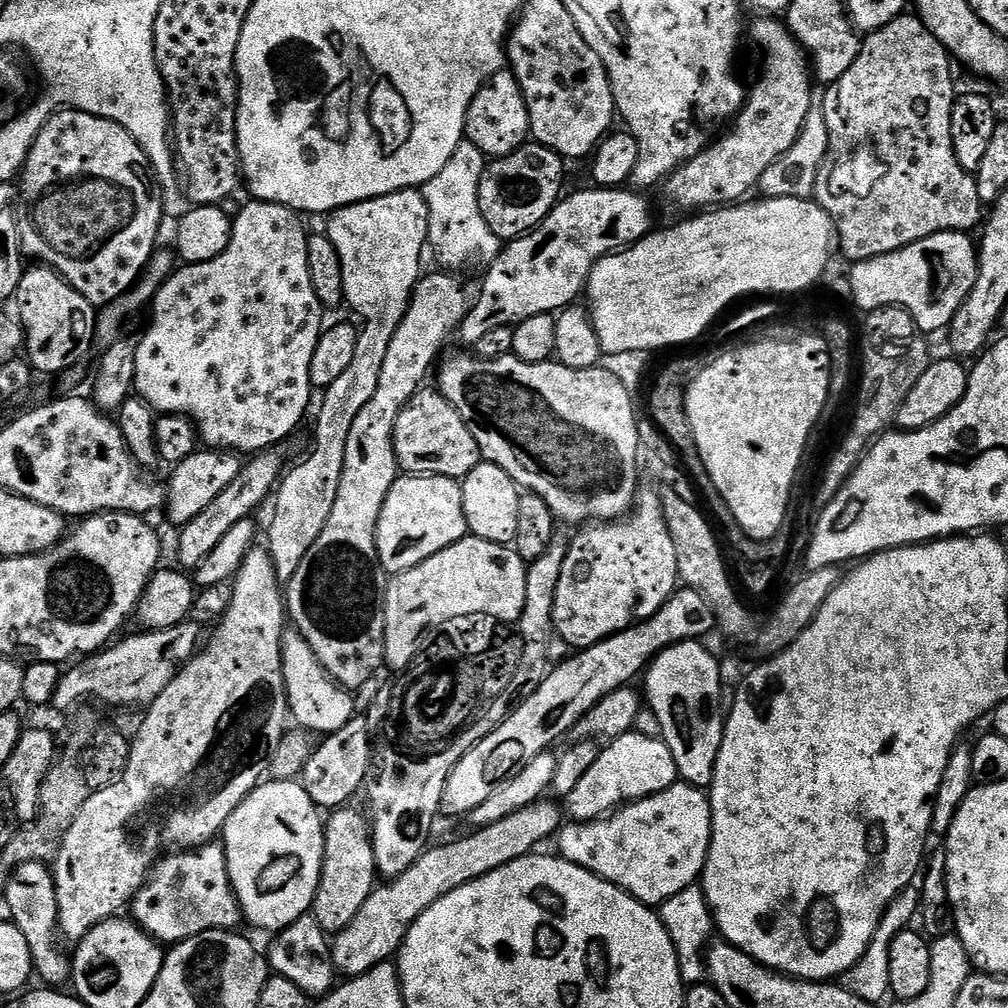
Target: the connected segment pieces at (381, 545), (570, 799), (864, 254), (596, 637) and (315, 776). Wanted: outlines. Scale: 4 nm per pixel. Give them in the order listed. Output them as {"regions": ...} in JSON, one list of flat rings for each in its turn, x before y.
{"regions":[[[401,475,392,484,390,494,386,494,384,505,376,527,376,549,380,564,385,572,395,574,405,572,449,548,454,542,469,535,466,514,462,510,462,490,457,481,448,476]],[[633,730,607,741,601,747,598,762,582,774,578,786,574,786,572,793,566,797,566,812,576,822,598,820,615,812,625,802,641,800,666,790,677,780,678,766,664,739]],[[905,14,894,18,890,26,882,26,882,30,867,33,863,37,858,58,854,58,854,66,842,74,833,84,827,85,822,111,826,118,828,131,828,149,824,155,822,166,818,170,814,199,820,209,832,220,835,239,838,241,838,252,848,259,848,262,873,260,882,254,890,254,894,250,902,250,922,238,930,238,939,232,971,233,972,227,979,225,982,220,982,205,975,175,967,172,958,162,954,154,954,142,950,138,950,114,958,95,956,84,952,81,953,61,942,42,927,29,926,25,916,14]],[[641,491,634,511,619,522,597,522,571,537,558,594,553,629,569,649,589,648,632,624,650,619,677,591,680,571,674,538,664,525,661,493]],[[356,714,340,730,325,735,317,743,314,754,306,762,302,773,306,794,310,794,310,798,320,810,345,807,351,801,348,799,364,788,364,779,368,777,371,761,372,735,368,732,368,722,363,715]]]}

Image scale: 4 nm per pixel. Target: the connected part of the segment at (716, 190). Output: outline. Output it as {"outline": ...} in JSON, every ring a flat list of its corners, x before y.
{"outline":[[772,14,756,19,760,20,754,21,749,28,747,25,746,36,760,47,764,65,760,68,756,85,747,93,744,107,736,113,734,123,723,135,713,139,693,160,675,168,663,181,665,198,680,208,712,210,743,201,749,195,747,192,759,185,762,174,766,174,766,170,770,170,770,166,794,146,798,134,802,134,806,118,814,111,814,78,804,49,783,19]]}

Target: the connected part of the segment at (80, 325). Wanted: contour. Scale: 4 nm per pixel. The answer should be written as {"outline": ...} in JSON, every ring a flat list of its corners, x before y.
{"outline":[[32,266,18,282,14,305,24,323,24,340,28,343,26,360,37,373,63,374,77,367,80,359,94,348,98,308,87,301,52,267]]}

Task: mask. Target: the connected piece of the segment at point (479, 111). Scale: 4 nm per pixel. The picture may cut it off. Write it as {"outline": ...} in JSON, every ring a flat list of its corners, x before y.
{"outline":[[505,70,494,74,484,83,482,90,478,90,466,114,464,134,468,141,478,146,478,150,482,150,488,158,510,154,529,139,526,102,522,98,522,90,511,71]]}

